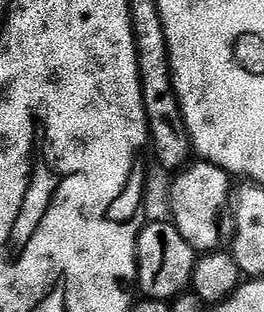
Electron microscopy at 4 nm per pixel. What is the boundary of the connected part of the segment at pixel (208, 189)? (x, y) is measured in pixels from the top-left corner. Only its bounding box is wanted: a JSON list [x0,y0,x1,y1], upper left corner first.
[171,160,236,251]

